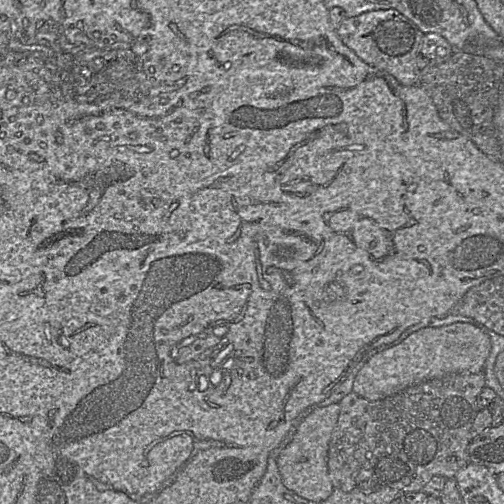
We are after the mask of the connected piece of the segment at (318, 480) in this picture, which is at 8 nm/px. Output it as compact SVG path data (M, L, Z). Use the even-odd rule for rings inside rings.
M339 403L312 410L307 408L294 420L292 435L289 435L279 446L281 451L276 461L282 482L287 489L306 500L321 502L333 492L334 487L328 472L328 450L339 413Z

